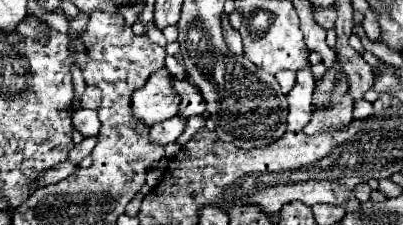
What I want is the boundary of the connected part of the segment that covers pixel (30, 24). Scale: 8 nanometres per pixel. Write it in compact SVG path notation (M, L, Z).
M28 17L28 19L24 19L24 21L18 25L16 31L18 31L22 37L32 37L32 39L38 39L38 41L42 41L42 43L46 41L46 33L44 33L38 17Z

